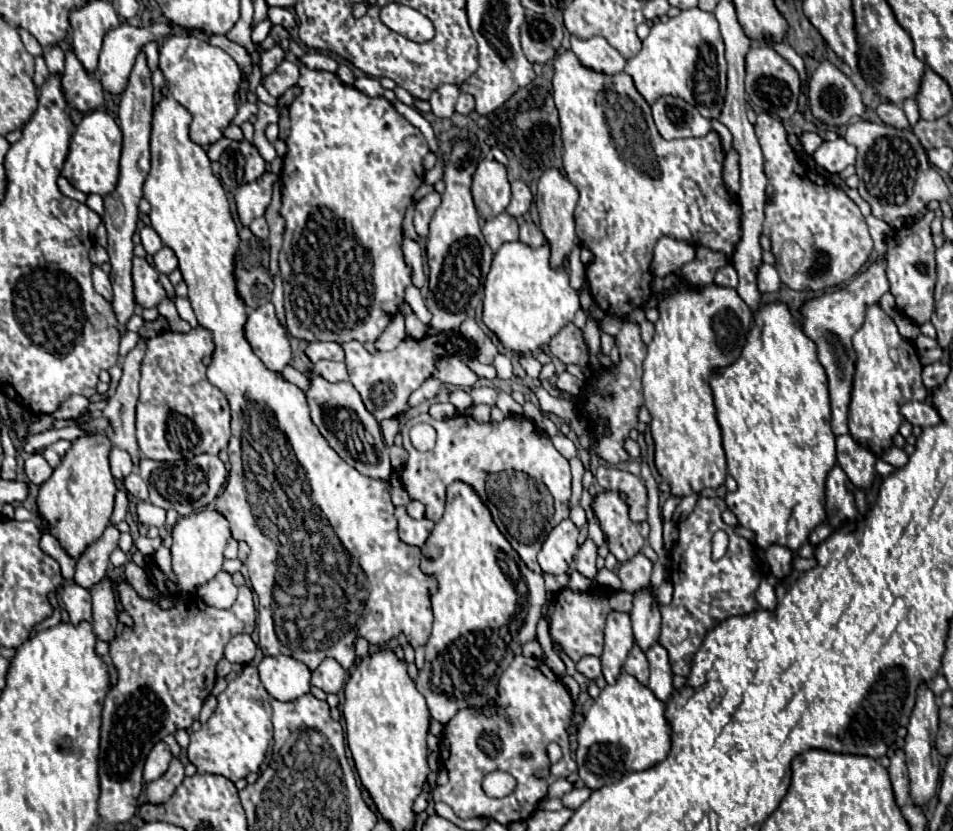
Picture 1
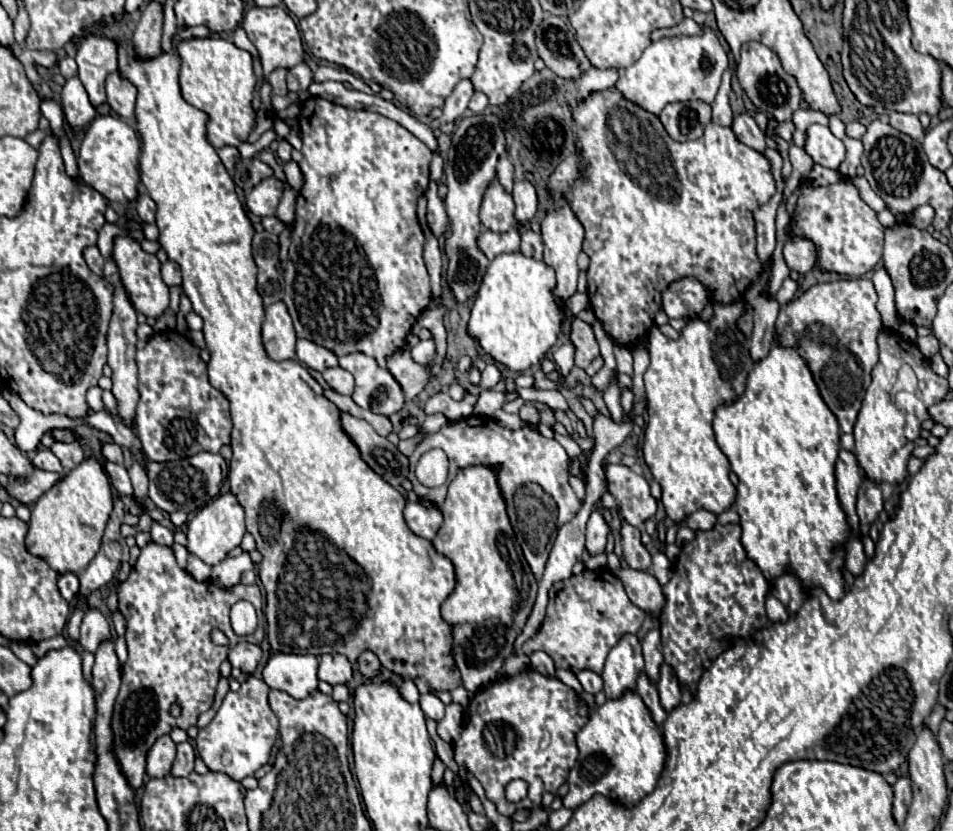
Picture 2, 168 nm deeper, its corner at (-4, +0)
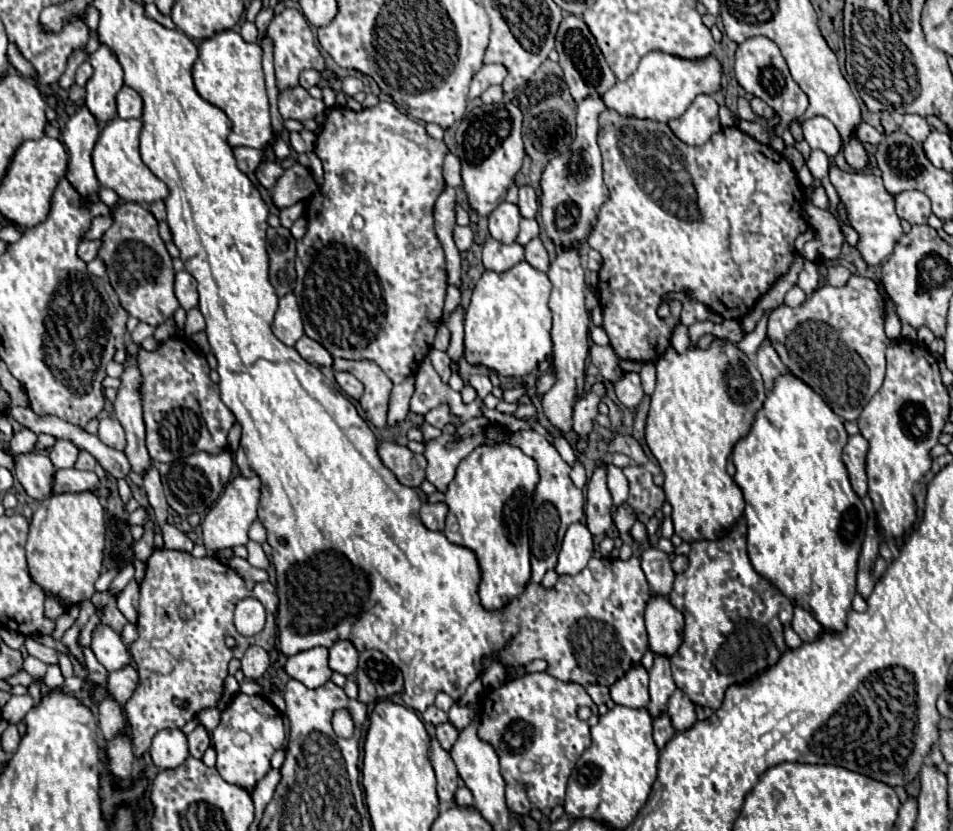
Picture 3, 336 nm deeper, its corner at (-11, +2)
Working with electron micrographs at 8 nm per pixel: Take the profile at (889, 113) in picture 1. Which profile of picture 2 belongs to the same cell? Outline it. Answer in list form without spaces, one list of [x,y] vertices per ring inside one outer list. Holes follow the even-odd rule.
[[[893,111],[889,123],[891,123],[891,127],[895,127],[897,131],[901,131],[901,133],[917,139],[917,141],[921,141],[923,135],[925,135],[925,131],[923,131],[917,115],[907,115],[907,113],[895,113],[895,111]]]

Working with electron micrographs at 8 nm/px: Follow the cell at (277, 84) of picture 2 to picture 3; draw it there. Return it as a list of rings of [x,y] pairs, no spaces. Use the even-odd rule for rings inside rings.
[[[290,87],[288,91],[280,91],[278,95],[278,107],[284,119],[314,119],[316,115],[320,115],[326,105],[322,99],[312,99],[308,95],[306,89],[298,87]]]

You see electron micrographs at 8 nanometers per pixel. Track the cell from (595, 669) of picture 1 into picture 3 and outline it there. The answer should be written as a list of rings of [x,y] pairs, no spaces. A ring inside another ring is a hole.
[[[590,683],[590,685],[586,685],[586,691],[588,691],[588,695],[592,697],[592,701],[594,703],[606,703],[608,699],[610,699],[610,693],[608,693],[608,687],[606,685],[598,685],[598,683]]]

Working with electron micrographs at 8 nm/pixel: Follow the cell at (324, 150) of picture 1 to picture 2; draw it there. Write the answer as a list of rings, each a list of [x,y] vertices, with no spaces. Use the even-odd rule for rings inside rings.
[[[309,97],[301,105],[301,115],[299,115],[299,125],[301,125],[301,139],[303,139],[303,161],[299,163],[303,175],[305,175],[305,185],[297,197],[297,209],[295,209],[295,223],[293,223],[293,237],[291,237],[291,247],[289,247],[289,257],[283,265],[285,269],[285,305],[289,309],[289,315],[293,319],[295,331],[299,339],[309,339],[329,351],[333,351],[337,357],[347,355],[347,353],[365,353],[373,357],[383,369],[385,369],[385,359],[395,353],[405,349],[407,345],[407,333],[411,327],[417,323],[419,315],[427,309],[431,301],[431,285],[429,285],[429,273],[423,263],[423,231],[417,219],[417,199],[425,193],[429,185],[429,163],[433,153],[429,147],[419,141],[413,133],[409,133],[405,127],[399,123],[371,111],[355,111],[347,109],[341,105],[335,105],[327,99],[319,97]]]

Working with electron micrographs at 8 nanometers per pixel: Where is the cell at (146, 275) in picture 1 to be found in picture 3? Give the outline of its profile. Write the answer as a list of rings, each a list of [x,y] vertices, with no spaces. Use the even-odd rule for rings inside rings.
[[[120,203],[112,211],[112,227],[102,235],[100,257],[108,267],[110,285],[122,307],[136,319],[160,325],[180,307],[174,295],[174,267],[164,241],[158,235],[158,223],[150,211],[138,203]]]

